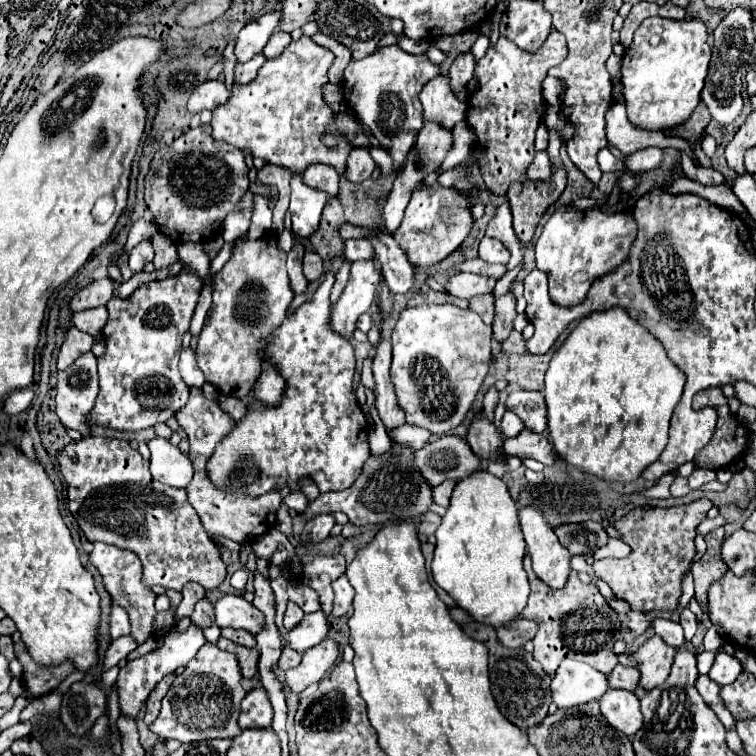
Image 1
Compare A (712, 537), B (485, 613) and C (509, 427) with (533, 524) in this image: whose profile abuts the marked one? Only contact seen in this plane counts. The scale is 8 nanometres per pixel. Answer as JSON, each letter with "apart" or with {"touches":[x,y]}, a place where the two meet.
{"A":"apart","B":{"touches":[522,533]},"C":"apart"}

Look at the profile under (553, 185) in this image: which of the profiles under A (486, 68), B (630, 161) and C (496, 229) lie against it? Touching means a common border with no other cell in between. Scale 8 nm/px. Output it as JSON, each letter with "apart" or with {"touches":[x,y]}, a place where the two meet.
{"A":{"touches":[516,182]},"B":"apart","C":{"touches":[512,224]}}

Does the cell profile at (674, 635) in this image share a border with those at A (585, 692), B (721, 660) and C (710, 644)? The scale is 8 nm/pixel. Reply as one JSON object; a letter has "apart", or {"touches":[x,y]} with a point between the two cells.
{"A":"apart","B":"apart","C":"apart"}

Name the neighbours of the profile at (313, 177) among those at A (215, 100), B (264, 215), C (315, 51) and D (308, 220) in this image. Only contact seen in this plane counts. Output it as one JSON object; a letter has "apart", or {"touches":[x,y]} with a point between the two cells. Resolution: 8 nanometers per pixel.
{"A":"apart","B":"apart","C":{"touches":[324,164]},"D":{"touches":[314,187]}}

